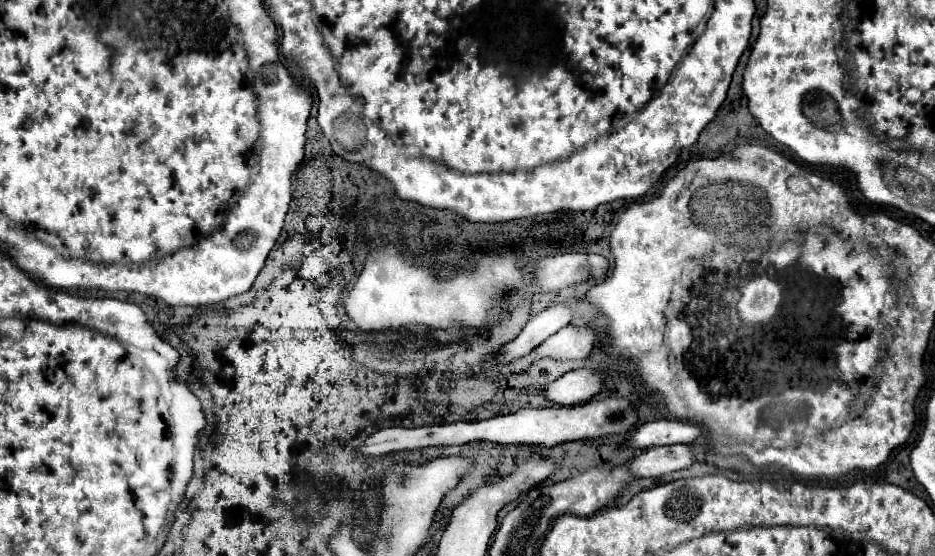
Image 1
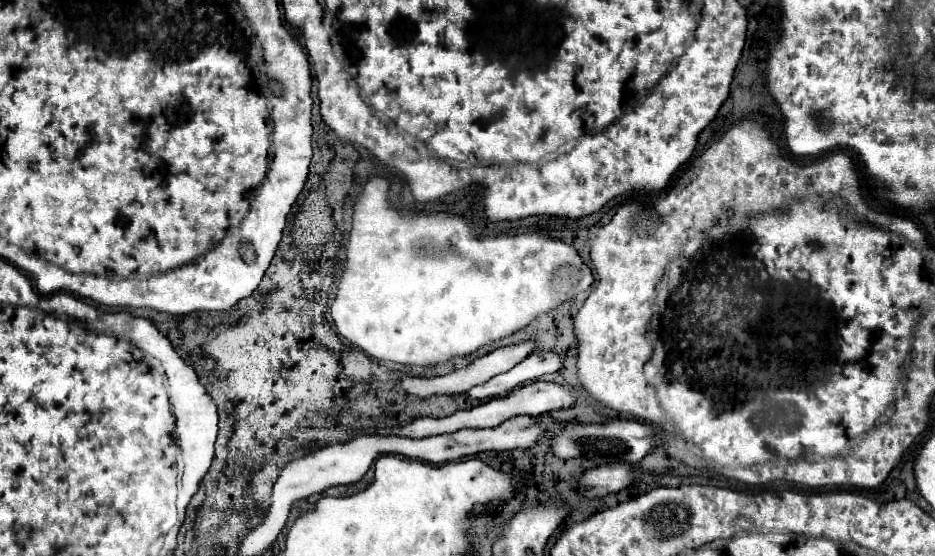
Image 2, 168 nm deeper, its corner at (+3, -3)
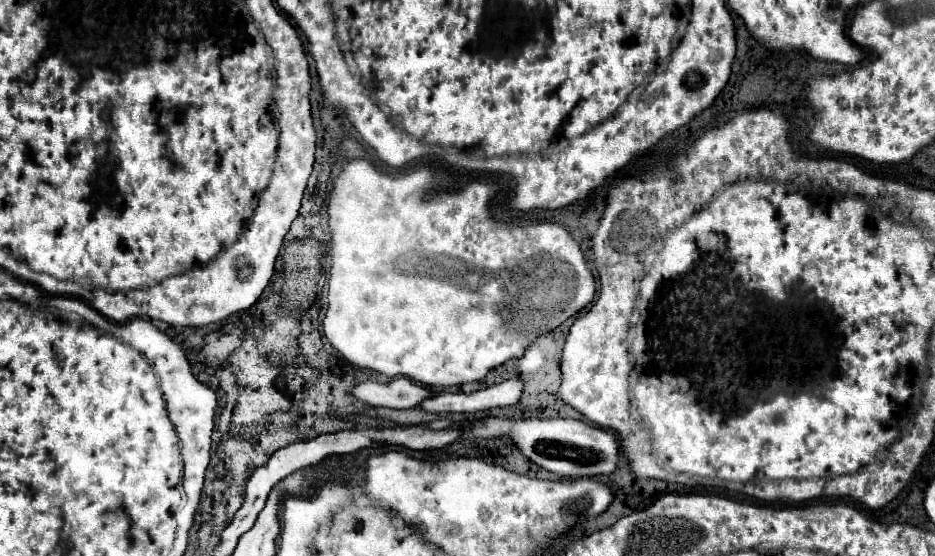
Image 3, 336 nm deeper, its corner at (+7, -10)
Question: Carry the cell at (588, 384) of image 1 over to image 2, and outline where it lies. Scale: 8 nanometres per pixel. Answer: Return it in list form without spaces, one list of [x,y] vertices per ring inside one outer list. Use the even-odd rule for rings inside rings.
[[[534,381],[534,383],[526,383],[518,389],[514,389],[512,393],[504,395],[504,397],[494,397],[486,403],[480,403],[478,407],[466,409],[466,411],[456,411],[450,417],[444,419],[432,419],[432,417],[420,417],[414,419],[410,425],[400,427],[400,429],[382,429],[382,431],[364,431],[364,433],[378,433],[378,435],[406,435],[406,437],[430,437],[430,435],[444,435],[444,433],[454,433],[458,429],[484,429],[484,427],[496,427],[500,423],[504,423],[510,417],[516,415],[542,415],[548,411],[556,411],[556,409],[570,409],[576,405],[576,397],[572,393],[572,389],[562,387],[560,383],[548,383],[548,381]]]

